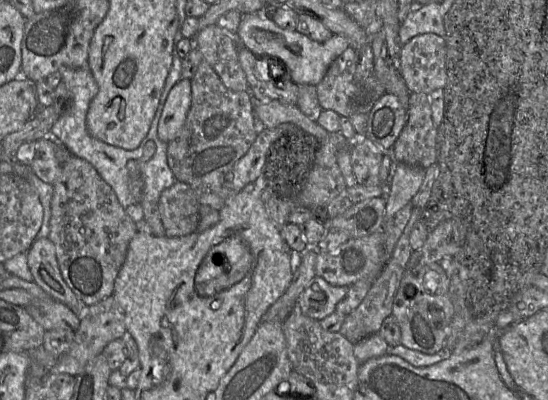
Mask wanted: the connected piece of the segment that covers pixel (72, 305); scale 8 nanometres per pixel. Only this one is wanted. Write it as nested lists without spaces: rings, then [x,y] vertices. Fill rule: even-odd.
[[[37,238],[26,255],[33,282],[39,285],[50,297],[69,307],[81,319],[86,306],[64,281],[55,255],[55,246],[51,240]]]

